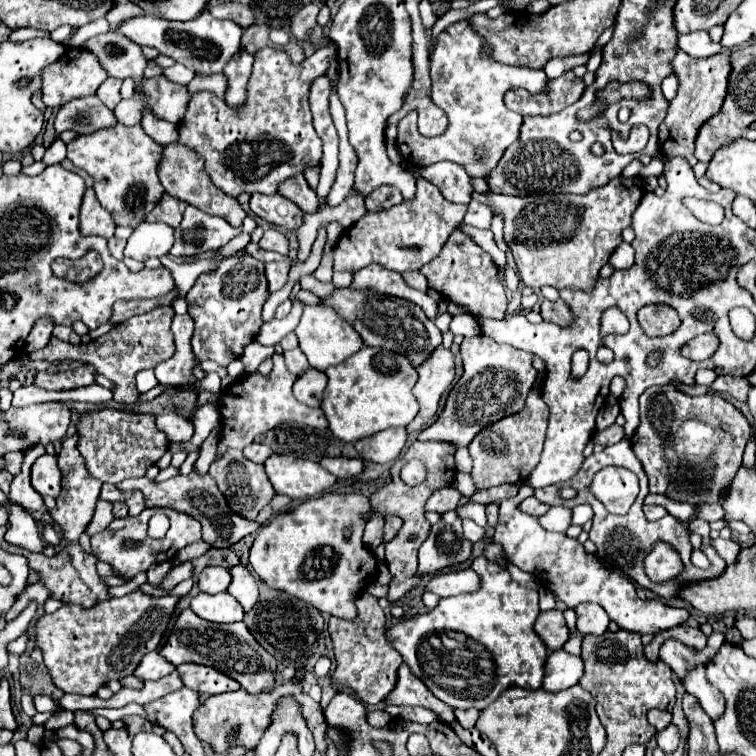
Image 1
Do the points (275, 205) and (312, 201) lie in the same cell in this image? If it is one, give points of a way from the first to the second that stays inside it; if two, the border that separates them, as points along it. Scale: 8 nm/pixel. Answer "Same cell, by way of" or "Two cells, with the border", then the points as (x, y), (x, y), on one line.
Two cells, with the border (279, 193), (282, 196), (288, 198), (288, 200), (294, 202), (294, 204), (296, 204), (296, 206), (298, 206), (300, 210), (303, 210), (303, 213)

